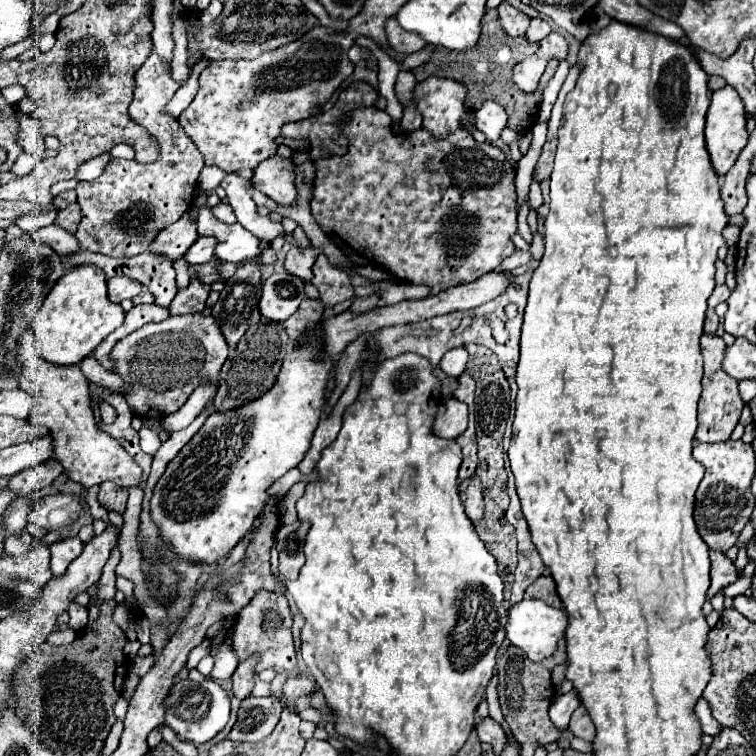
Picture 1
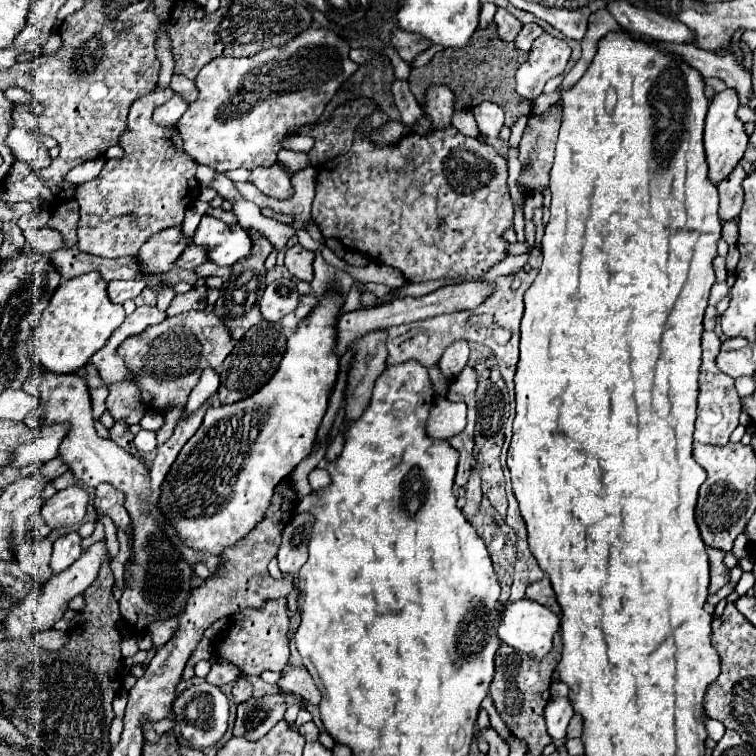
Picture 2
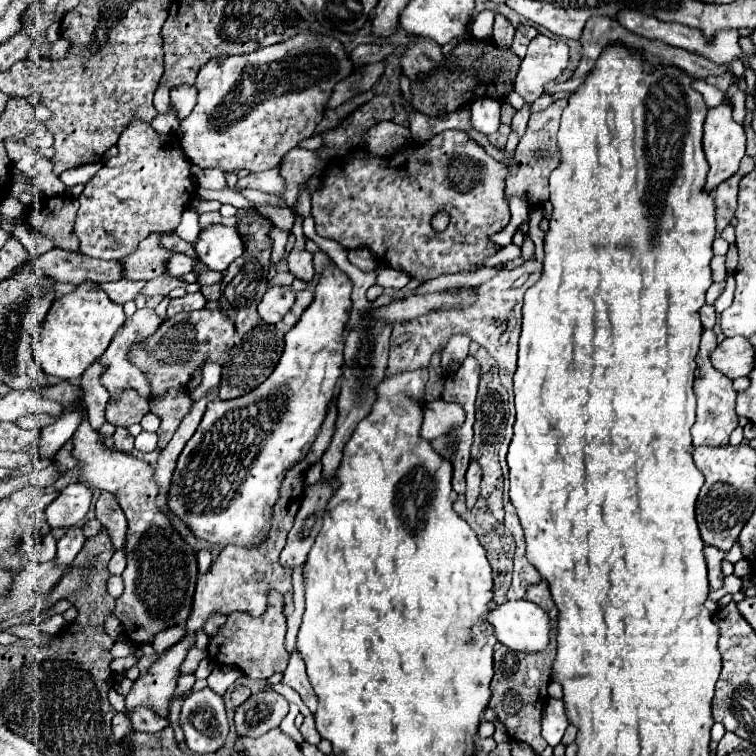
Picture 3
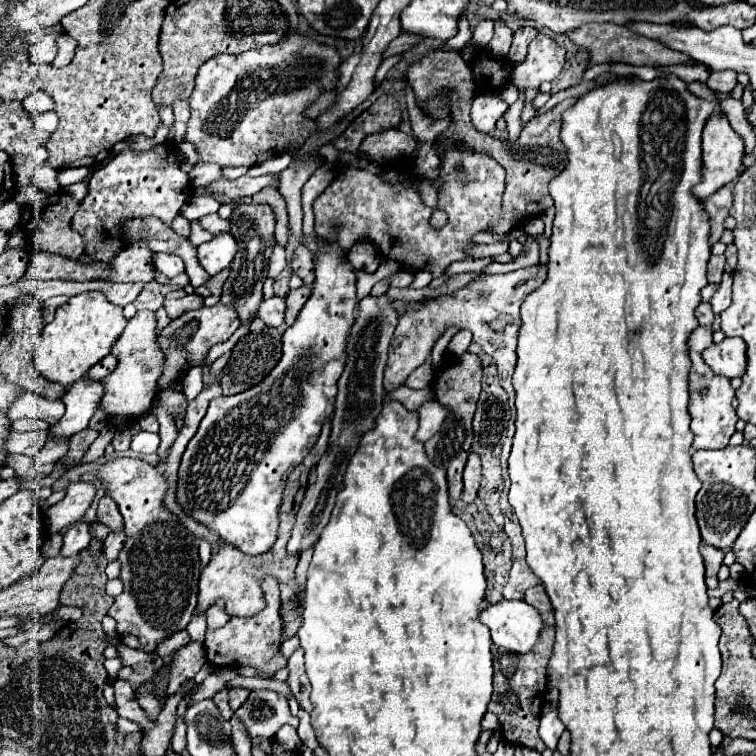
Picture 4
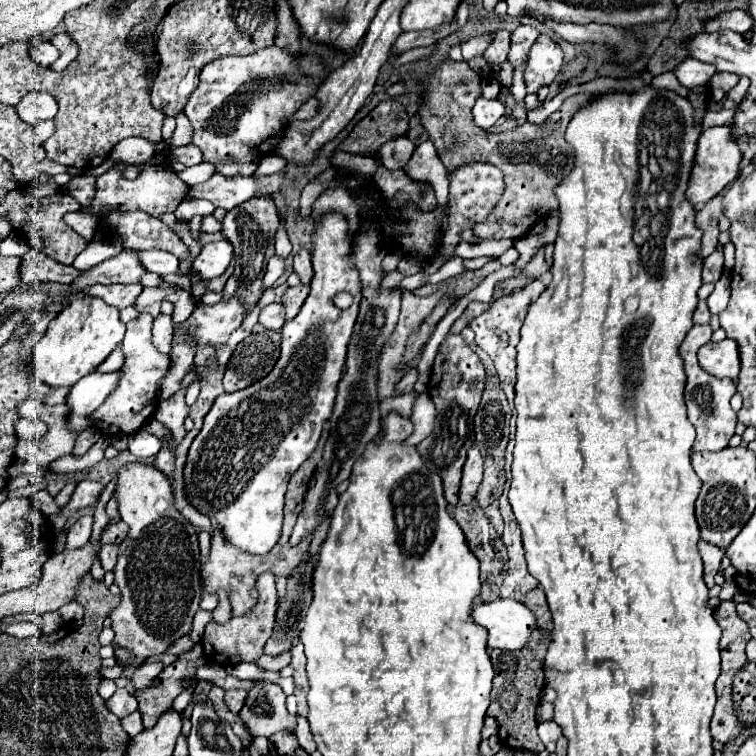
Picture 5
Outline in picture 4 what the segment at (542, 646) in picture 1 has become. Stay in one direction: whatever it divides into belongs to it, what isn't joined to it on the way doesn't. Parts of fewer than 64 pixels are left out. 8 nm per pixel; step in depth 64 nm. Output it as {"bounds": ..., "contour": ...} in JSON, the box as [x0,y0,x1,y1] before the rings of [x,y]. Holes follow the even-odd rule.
{"bounds":[480,600,544,652],"contour":[[[500,600],[480,612],[482,624],[492,632],[496,646],[510,652],[530,652],[544,628],[542,616],[524,600]]]}

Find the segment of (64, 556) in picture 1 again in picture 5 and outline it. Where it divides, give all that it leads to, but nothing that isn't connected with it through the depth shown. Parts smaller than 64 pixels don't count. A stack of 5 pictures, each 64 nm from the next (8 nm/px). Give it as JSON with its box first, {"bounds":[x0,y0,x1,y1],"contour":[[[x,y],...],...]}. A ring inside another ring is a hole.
{"bounds":[66,516,92,550],"contour":[[[82,516],[76,524],[72,524],[68,528],[66,534],[66,548],[76,550],[78,546],[86,546],[86,542],[90,540],[90,532],[92,532],[92,516]]]}

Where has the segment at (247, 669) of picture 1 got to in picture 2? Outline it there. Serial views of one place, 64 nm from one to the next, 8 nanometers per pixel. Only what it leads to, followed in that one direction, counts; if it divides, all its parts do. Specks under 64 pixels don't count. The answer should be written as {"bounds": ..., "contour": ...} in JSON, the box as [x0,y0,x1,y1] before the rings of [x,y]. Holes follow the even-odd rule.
{"bounds":[232,672,252,704],"contour":[[[240,672],[240,676],[234,682],[234,688],[232,688],[232,698],[236,704],[240,704],[240,702],[246,702],[250,696],[252,696],[252,684],[246,680],[246,674]]]}

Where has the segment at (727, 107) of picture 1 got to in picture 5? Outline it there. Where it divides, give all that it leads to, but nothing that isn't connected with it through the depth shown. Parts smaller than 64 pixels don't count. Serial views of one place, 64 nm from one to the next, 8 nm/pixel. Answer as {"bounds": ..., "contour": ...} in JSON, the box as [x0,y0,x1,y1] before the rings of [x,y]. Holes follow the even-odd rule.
{"bounds":[686,124,742,208],"contour":[[[728,124],[706,128],[700,134],[690,186],[686,190],[686,196],[694,204],[694,208],[700,208],[702,204],[706,204],[710,198],[714,198],[726,184],[730,184],[738,176],[740,160],[742,160],[742,152],[740,152],[740,148],[736,144],[736,138],[732,136]]]}

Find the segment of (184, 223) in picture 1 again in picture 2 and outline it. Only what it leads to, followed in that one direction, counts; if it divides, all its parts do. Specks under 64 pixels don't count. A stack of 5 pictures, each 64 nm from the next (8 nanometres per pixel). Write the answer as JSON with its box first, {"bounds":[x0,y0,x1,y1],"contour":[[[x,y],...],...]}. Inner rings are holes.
{"bounds":[138,226,192,274],"contour":[[[172,226],[154,234],[142,246],[138,258],[148,274],[162,274],[172,270],[174,262],[178,260],[178,254],[182,254],[182,250],[190,244],[192,244],[192,236],[184,234],[182,226]]]}

